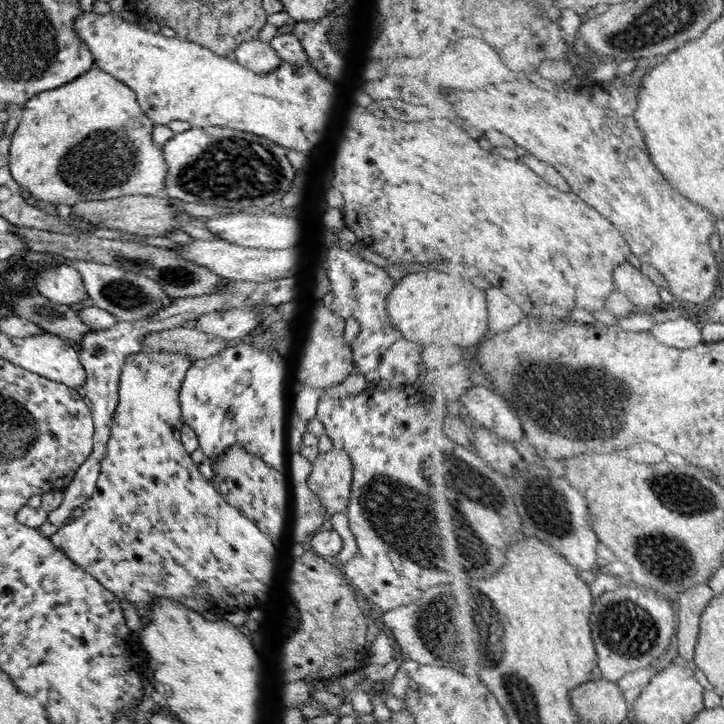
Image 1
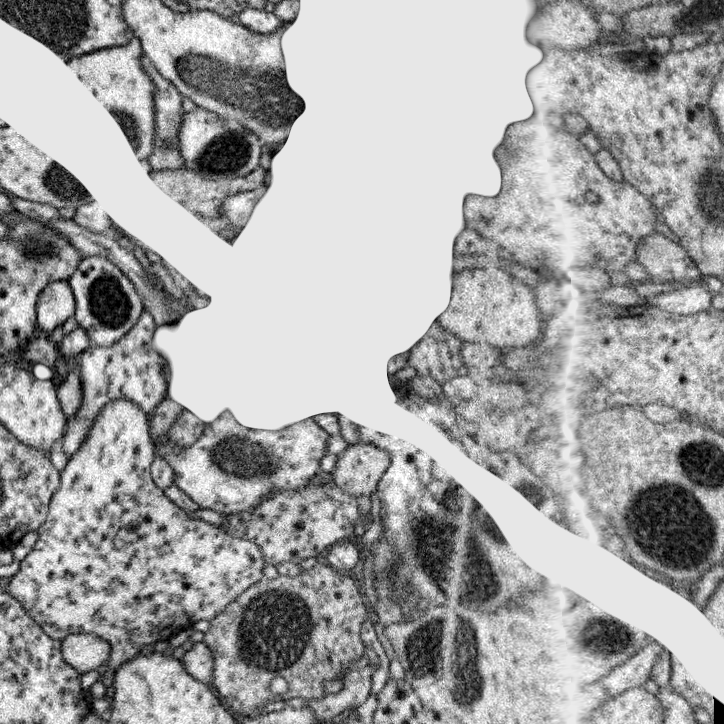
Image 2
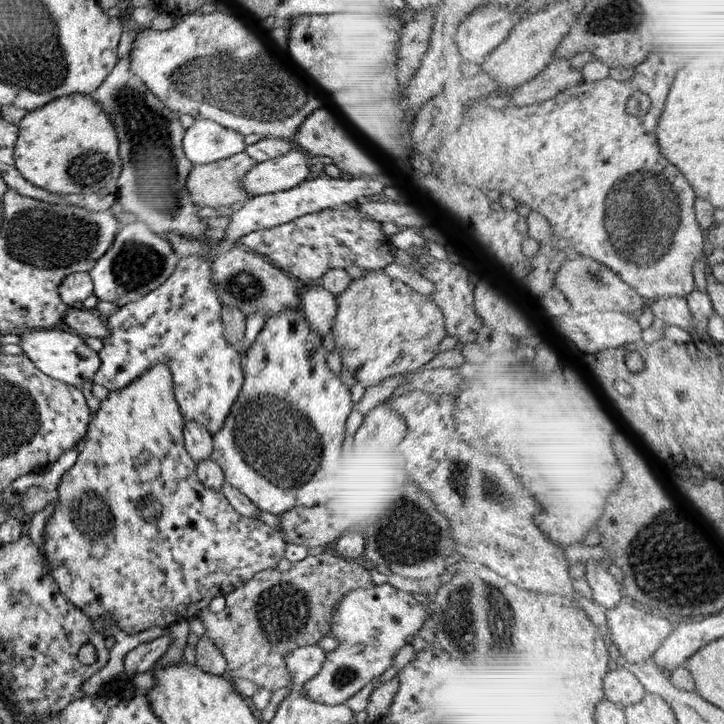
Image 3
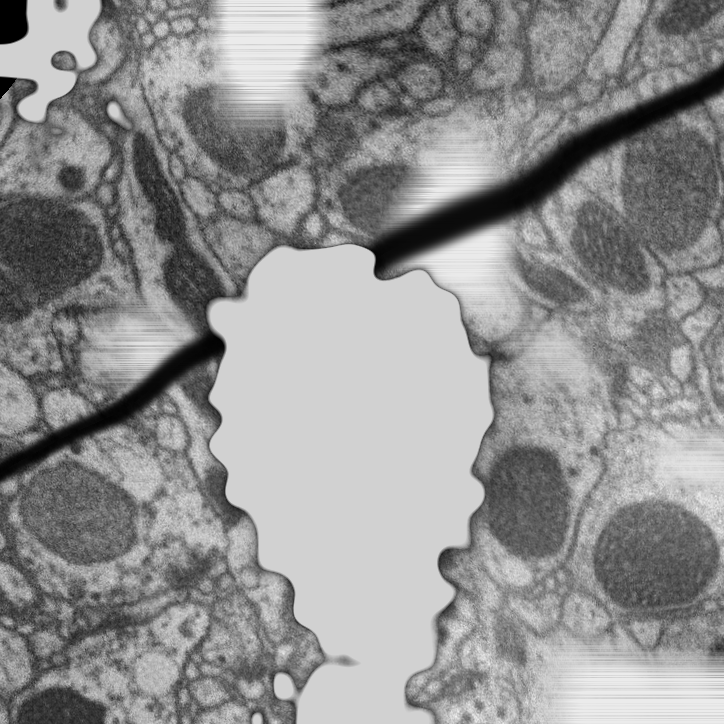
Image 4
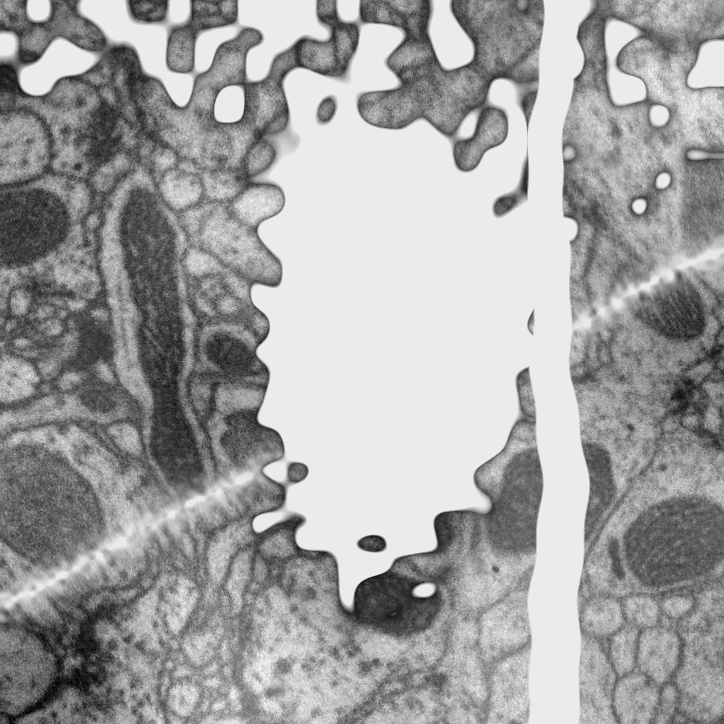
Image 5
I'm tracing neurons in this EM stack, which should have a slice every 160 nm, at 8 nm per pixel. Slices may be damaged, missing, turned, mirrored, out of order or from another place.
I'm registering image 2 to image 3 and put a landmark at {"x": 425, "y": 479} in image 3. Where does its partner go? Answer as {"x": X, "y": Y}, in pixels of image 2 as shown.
{"x": 420, "y": 507}

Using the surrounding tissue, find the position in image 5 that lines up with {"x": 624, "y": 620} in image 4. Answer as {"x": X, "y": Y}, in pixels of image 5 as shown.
{"x": 646, "y": 599}

